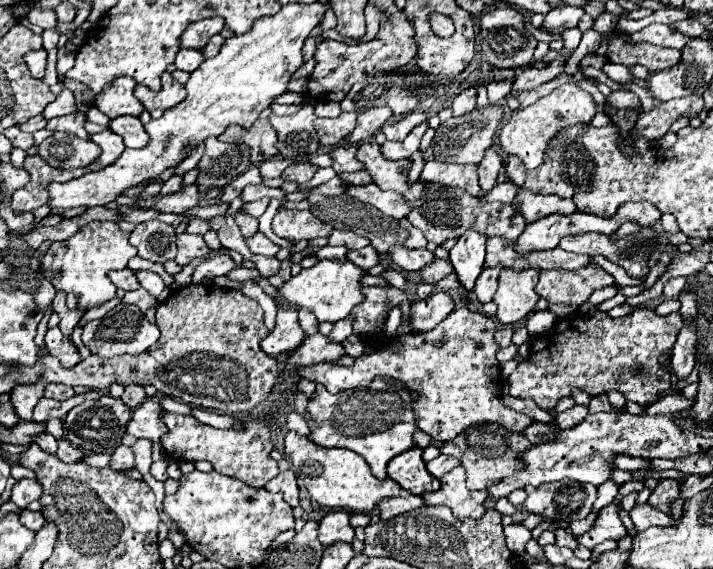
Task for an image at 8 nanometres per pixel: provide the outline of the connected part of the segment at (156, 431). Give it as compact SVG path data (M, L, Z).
M158 396L144 400L144 404L140 404L134 410L132 420L128 422L128 434L136 436L136 438L146 438L150 442L160 440L168 430L164 424L164 408L162 408L162 400Z

